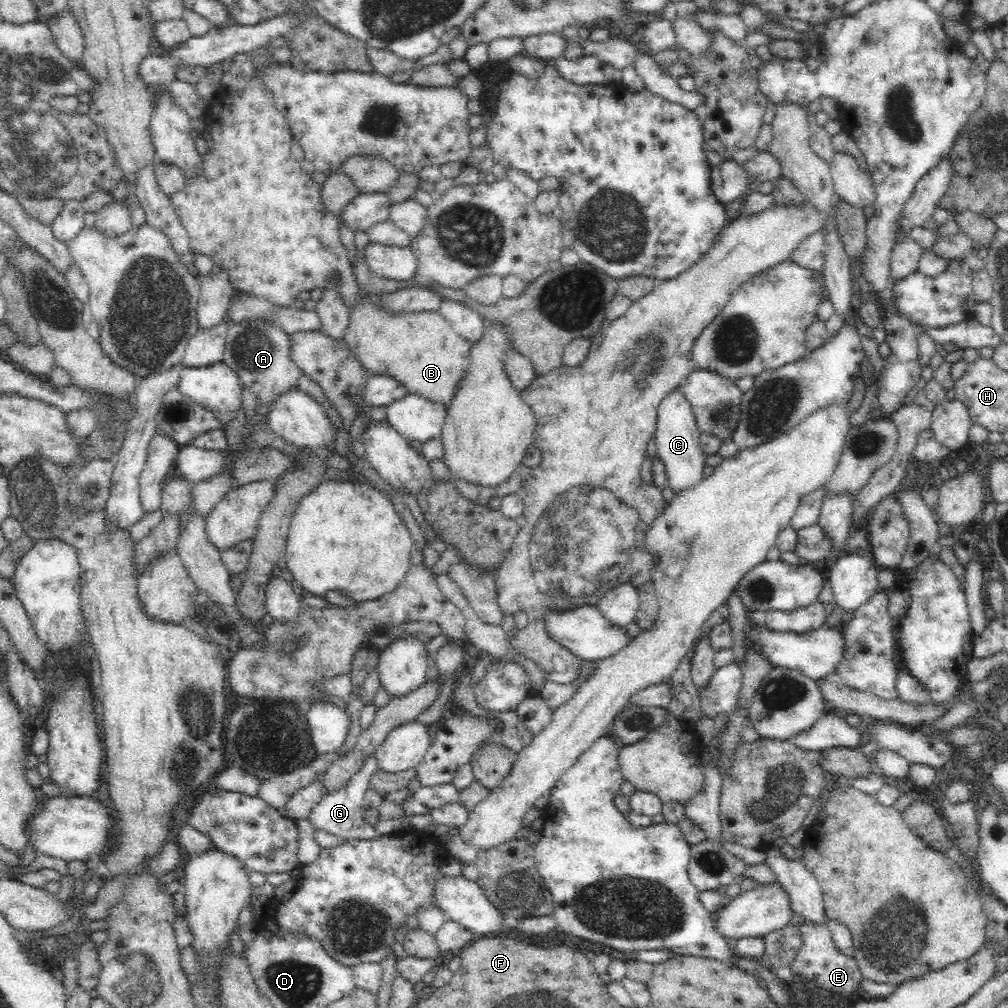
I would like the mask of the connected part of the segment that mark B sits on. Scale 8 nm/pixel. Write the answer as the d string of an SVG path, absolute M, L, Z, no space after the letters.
M361 294L360 302L350 308L349 324L342 340L351 354L370 375L388 375L400 382L410 394L417 394L432 402L438 402L448 409L457 389L468 370L470 348L474 341L468 341L452 330L451 324L438 311L420 311L412 314L390 314L375 304L374 294Z

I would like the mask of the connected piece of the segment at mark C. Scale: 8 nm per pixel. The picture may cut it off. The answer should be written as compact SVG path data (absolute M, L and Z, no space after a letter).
M680 387L672 390L668 396L665 396L659 404L657 410L657 423L655 439L657 446L657 457L665 464L668 486L674 494L679 493L685 488L698 484L704 477L704 465L706 454L700 446L699 428L696 419Z

